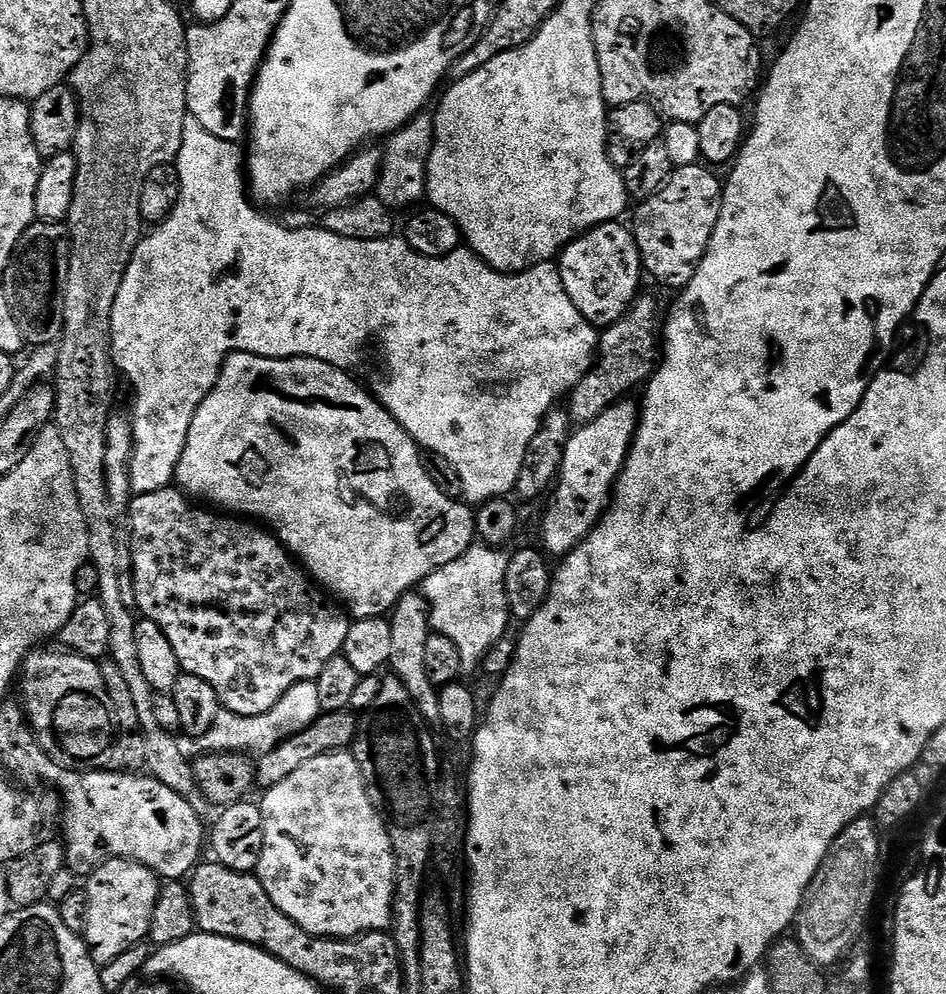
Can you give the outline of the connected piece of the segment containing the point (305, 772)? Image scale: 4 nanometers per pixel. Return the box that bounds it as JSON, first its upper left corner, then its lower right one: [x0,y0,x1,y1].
[259,750,396,938]

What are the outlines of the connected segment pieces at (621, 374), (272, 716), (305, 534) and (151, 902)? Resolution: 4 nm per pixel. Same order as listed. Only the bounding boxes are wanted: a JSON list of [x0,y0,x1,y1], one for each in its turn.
[[568,294,662,426],[198,680,322,754],[175,352,478,620],[86,860,161,966]]

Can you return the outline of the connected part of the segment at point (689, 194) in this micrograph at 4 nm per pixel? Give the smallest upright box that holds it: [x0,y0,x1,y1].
[634,162,724,290]

